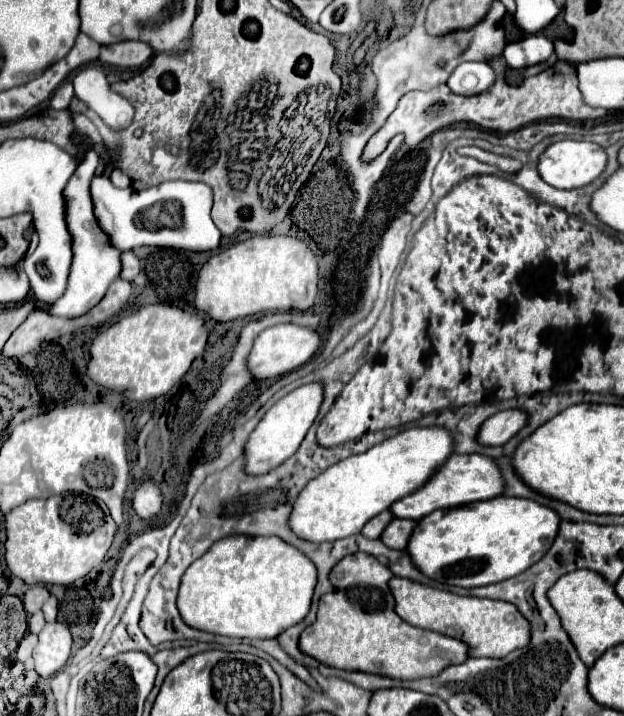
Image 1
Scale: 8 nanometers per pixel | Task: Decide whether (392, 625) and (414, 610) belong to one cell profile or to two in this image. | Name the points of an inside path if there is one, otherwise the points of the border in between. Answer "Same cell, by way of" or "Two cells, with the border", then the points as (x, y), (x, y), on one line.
Two cells, with the border (394, 576), (394, 578), (389, 580), (389, 590), (395, 601), (395, 612), (407, 624), (432, 630), (460, 641)

